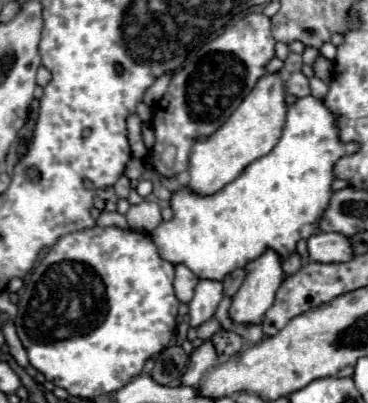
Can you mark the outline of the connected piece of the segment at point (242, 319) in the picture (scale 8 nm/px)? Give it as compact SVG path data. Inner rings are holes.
M270 249L258 257L258 261L246 265L246 269L248 275L238 293L232 297L230 319L238 325L260 325L274 303L284 273L278 255Z

